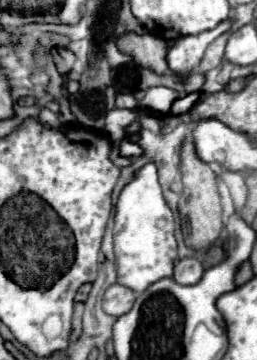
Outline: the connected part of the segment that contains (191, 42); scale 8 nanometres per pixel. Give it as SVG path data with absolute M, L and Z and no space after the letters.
M226 20L226 22L220 22L214 30L206 30L196 36L182 36L176 42L172 42L166 52L168 70L174 72L176 76L180 76L180 80L186 80L188 74L200 64L206 46L214 38L218 38L218 34L230 30L230 24L232 24L232 20Z

